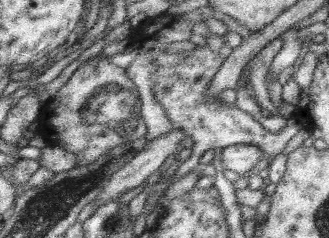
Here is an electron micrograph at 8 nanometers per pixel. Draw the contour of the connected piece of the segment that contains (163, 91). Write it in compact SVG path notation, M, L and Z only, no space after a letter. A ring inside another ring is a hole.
M205 44L205 46L195 46L195 50L186 52L187 56L179 66L160 66L157 65L157 90L155 95L163 103L164 109L172 121L173 128L180 128L187 132L194 145L192 155L181 164L172 179L167 183L170 186L175 180L183 178L188 172L197 168L199 160L209 149L226 149L229 146L254 144L263 152L265 158L272 161L275 156L283 154L287 144L304 129L304 124L296 120L291 113L286 115L285 127L278 134L269 132L263 128L251 114L240 110L237 107L219 107L215 104L213 96L209 96L209 88L213 82L213 77L221 70L225 58L218 52L214 52Z

